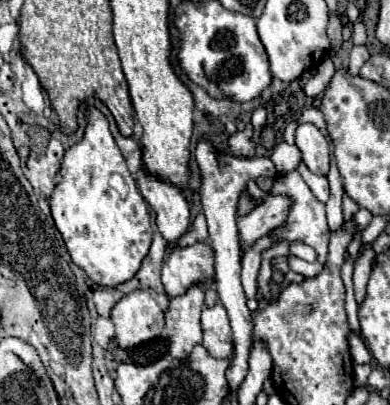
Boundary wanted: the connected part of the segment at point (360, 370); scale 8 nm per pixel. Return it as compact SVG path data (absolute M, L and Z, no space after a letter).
M355 365L355 369L353 369L353 375L355 375L355 385L365 387L367 377L371 375L371 371L373 371L373 367L371 367L371 365Z

